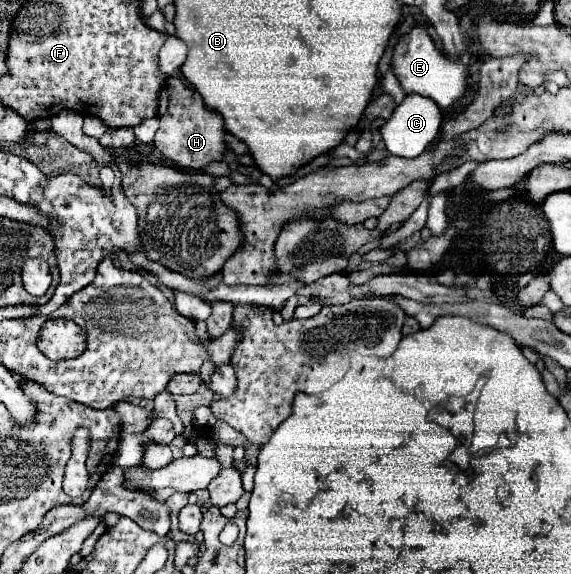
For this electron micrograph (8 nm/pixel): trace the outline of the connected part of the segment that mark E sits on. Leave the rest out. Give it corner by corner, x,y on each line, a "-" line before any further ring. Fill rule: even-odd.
420,26
412,28
410,34
402,36
400,42
394,48
392,56
392,70
396,72
402,88
406,94
422,94
432,98
440,108
452,106
458,98
466,94
468,84
468,66
464,66
460,60
450,60
446,54
438,52
428,32

